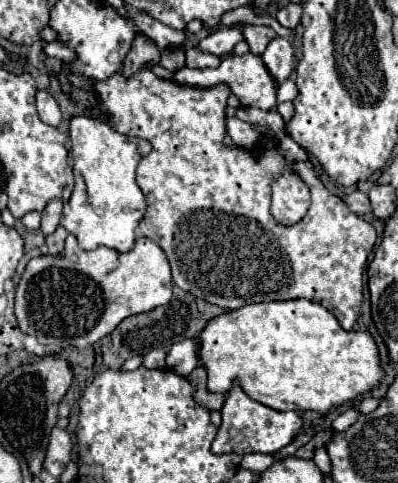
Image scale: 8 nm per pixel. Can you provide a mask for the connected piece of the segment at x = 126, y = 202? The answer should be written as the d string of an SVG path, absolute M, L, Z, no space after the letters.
M71 117L69 121L71 157L75 189L69 199L69 211L61 215L61 227L73 233L83 249L109 247L115 251L129 251L135 243L135 227L145 213L145 197L135 183L135 169L143 155L153 151L147 139L137 139L115 131L105 119Z

